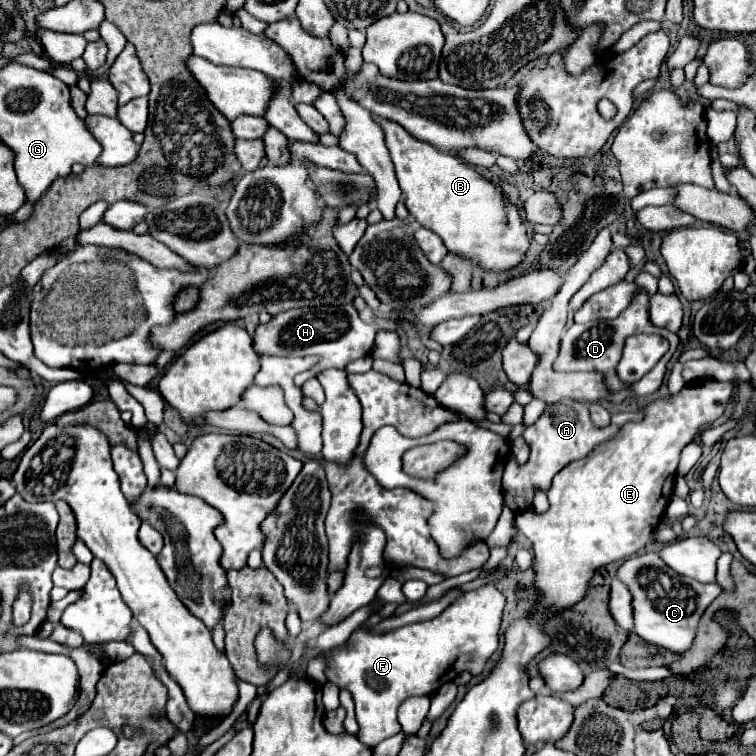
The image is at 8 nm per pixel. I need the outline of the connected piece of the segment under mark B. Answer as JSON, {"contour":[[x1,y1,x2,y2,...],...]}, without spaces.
{"contour":[[377,116,373,118,385,130,385,142,391,152,409,214,413,214,421,226,437,232,449,252,469,260,479,260,481,266,491,270,517,266,529,248,529,234,511,202,507,216,507,200,503,198,503,192,483,178,471,164,465,164,427,142,415,140,395,122,385,122]]}

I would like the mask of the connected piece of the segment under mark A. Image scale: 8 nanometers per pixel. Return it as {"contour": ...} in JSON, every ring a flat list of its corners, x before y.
{"contour":[[561,400,557,404,553,404,551,408,547,408,539,420,531,426,525,428,523,438,527,440,531,454,527,464,517,466,515,458,511,458,505,464,505,474,503,474,503,490,505,490,505,502,513,512,521,512,527,510,527,506,533,500,533,492,535,488,547,492,551,486,553,476,567,466,571,460,579,460,581,456,587,456,591,452,591,448,599,446,601,442,611,438,611,430,609,428,597,428,591,422,589,416,589,408,583,402,575,402,575,400]]}

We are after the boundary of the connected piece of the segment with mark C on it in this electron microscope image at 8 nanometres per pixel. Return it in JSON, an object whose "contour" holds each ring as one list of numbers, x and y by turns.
{"contour":[[645,552,627,558,619,566,617,578,629,588,633,598,633,632,645,642,667,648,671,652,683,652,687,650,687,646,691,646,699,616,721,592,721,586,717,582,699,584,697,580,671,572,671,568,659,558,657,552]]}

